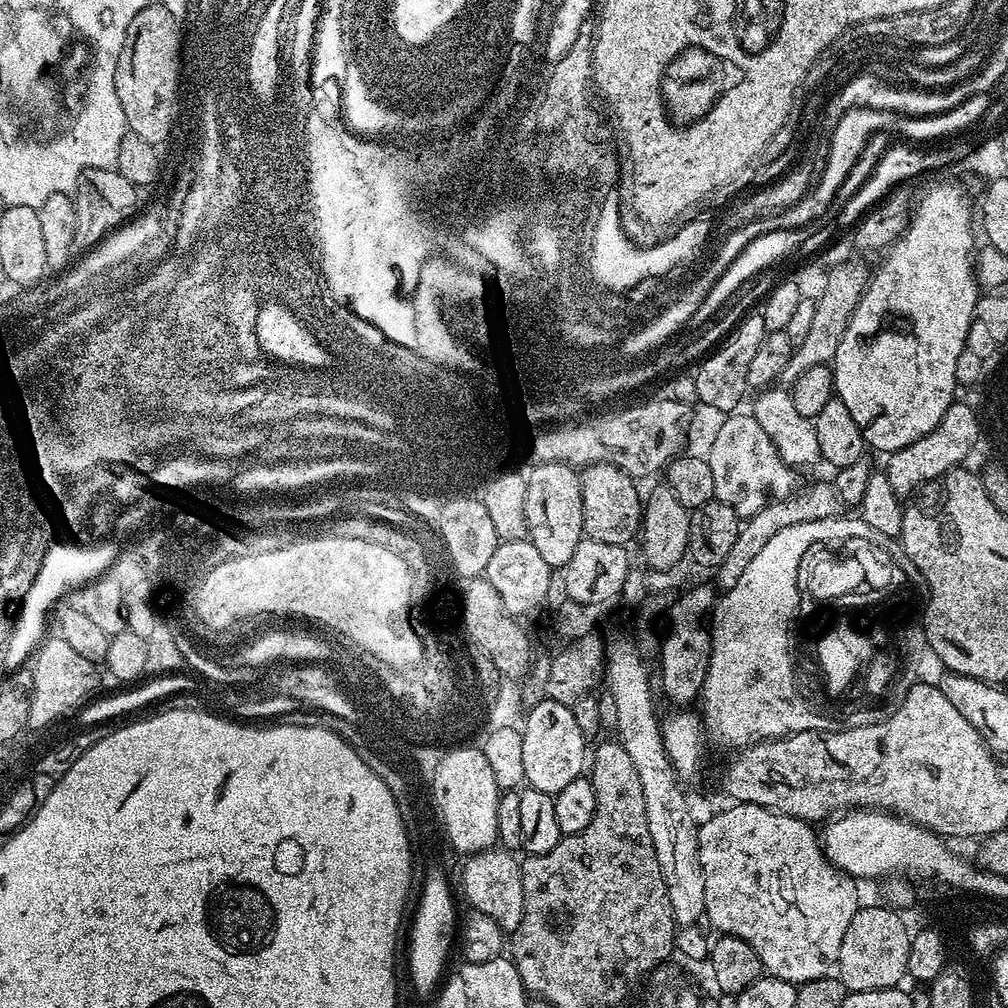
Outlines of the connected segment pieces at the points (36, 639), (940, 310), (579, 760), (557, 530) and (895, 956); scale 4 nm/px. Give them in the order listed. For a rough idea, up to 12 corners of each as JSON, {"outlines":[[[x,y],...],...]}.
{"outlines":[[[47,547],[18,606],[8,666],[24,666],[45,637],[62,591],[102,576],[121,551]],[[932,184],[830,365],[869,449],[935,430],[982,289]],[[542,700],[522,723],[527,787],[556,797],[585,771],[571,707]],[[580,472],[527,473],[527,539],[553,570],[585,539]],[[862,906],[842,938],[848,992],[908,976],[913,933],[899,911]]]}

